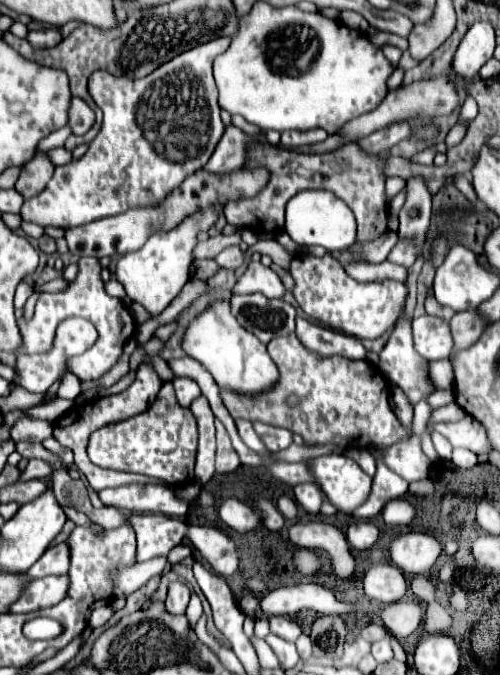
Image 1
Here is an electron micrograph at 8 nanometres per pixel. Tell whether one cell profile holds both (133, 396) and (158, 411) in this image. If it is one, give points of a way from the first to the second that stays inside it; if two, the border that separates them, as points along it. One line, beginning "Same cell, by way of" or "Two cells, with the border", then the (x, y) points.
Two cells, with the border (93, 433), (100, 429), (100, 427), (104, 427), (104, 425), (129, 419), (146, 411), (153, 403), (153, 400), (156, 400), (163, 382)

